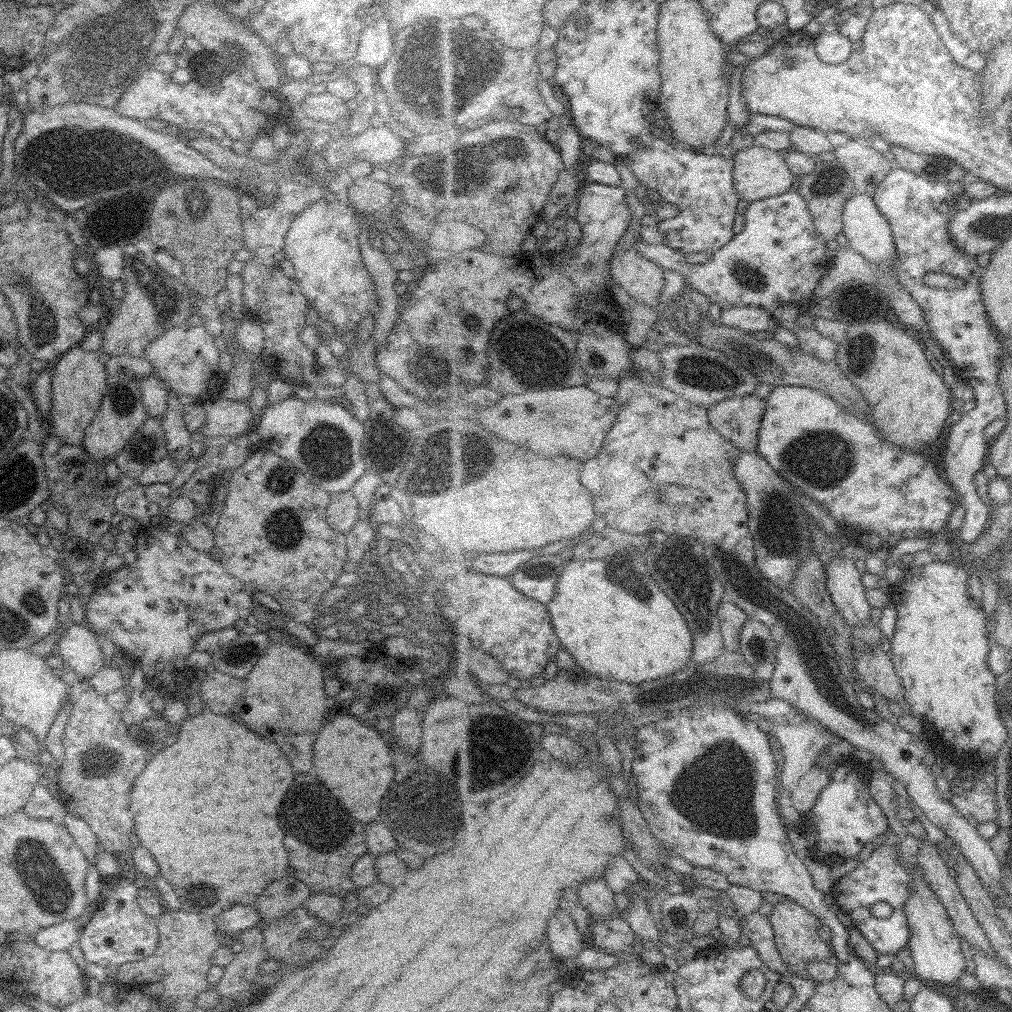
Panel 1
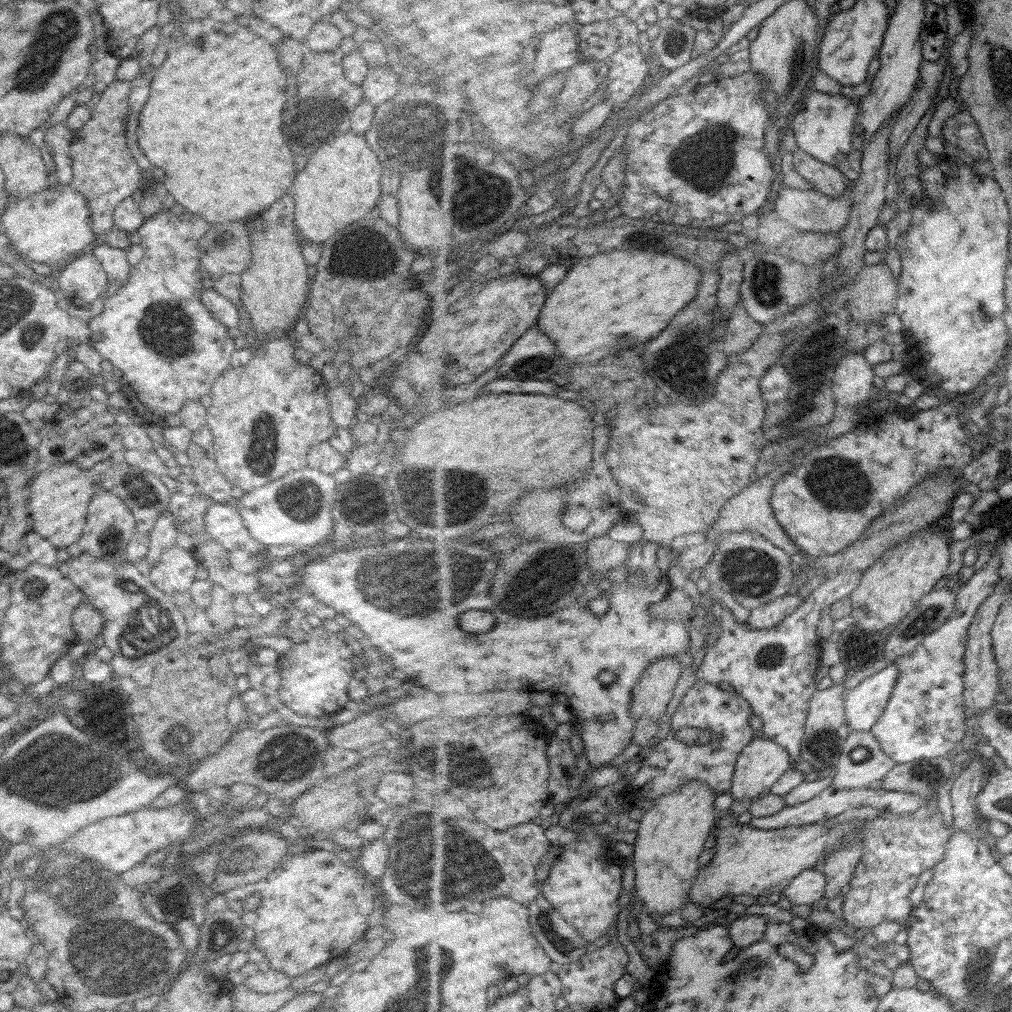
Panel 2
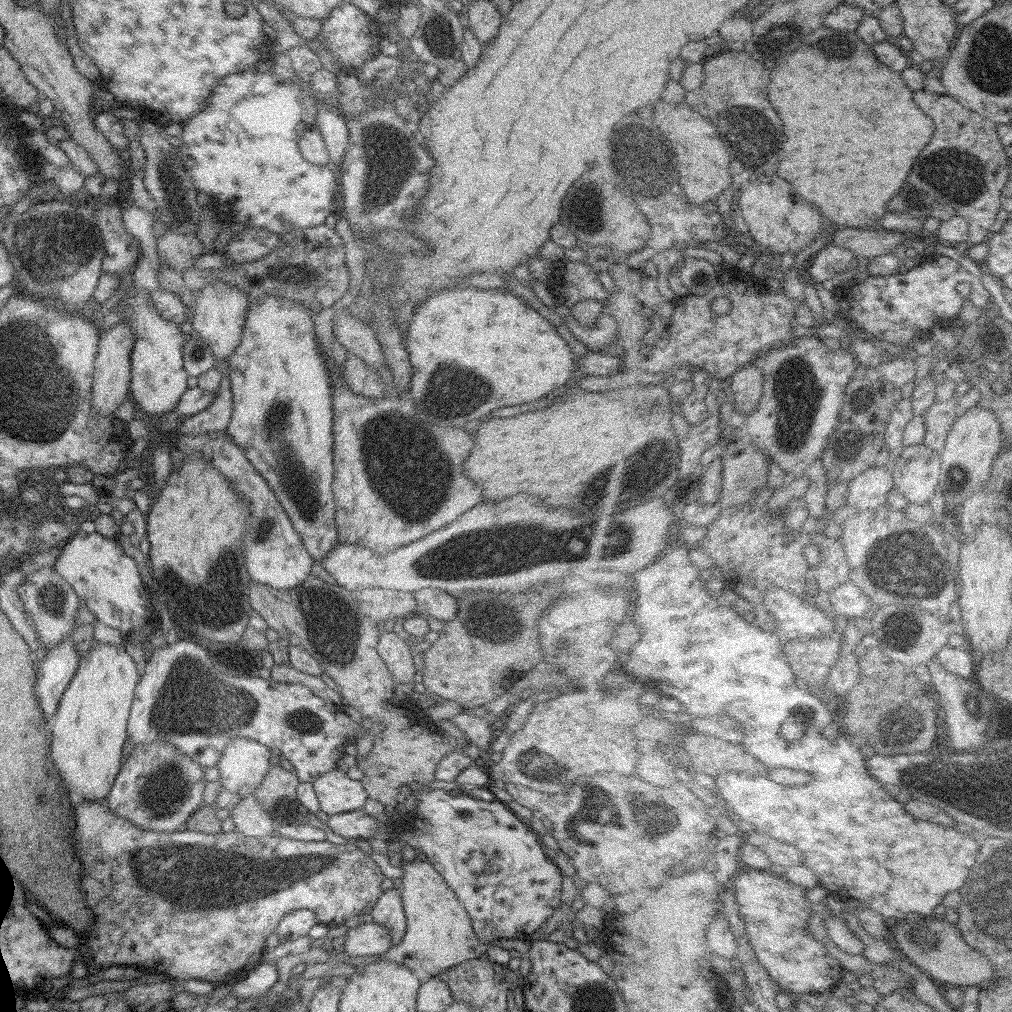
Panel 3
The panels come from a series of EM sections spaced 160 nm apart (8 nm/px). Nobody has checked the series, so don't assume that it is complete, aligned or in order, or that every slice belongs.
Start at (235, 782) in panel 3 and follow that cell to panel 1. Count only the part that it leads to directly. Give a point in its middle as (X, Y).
(867, 231)

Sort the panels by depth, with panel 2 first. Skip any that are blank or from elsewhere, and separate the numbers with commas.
2, 1, 3

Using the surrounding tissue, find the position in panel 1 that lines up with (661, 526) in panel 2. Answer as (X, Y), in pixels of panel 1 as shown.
(646, 401)

